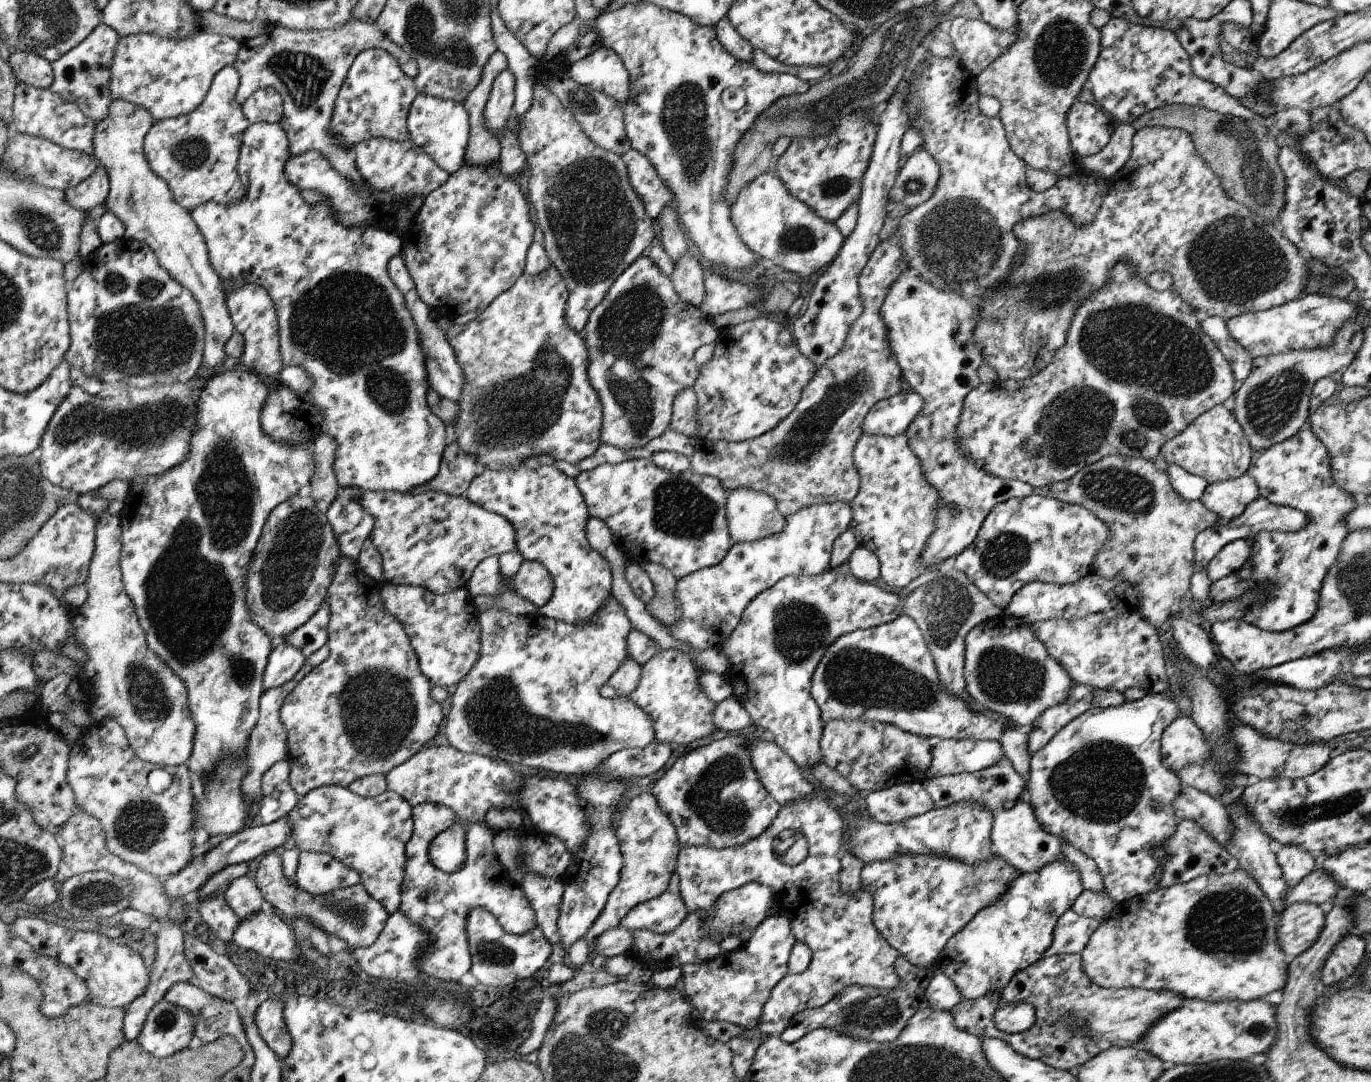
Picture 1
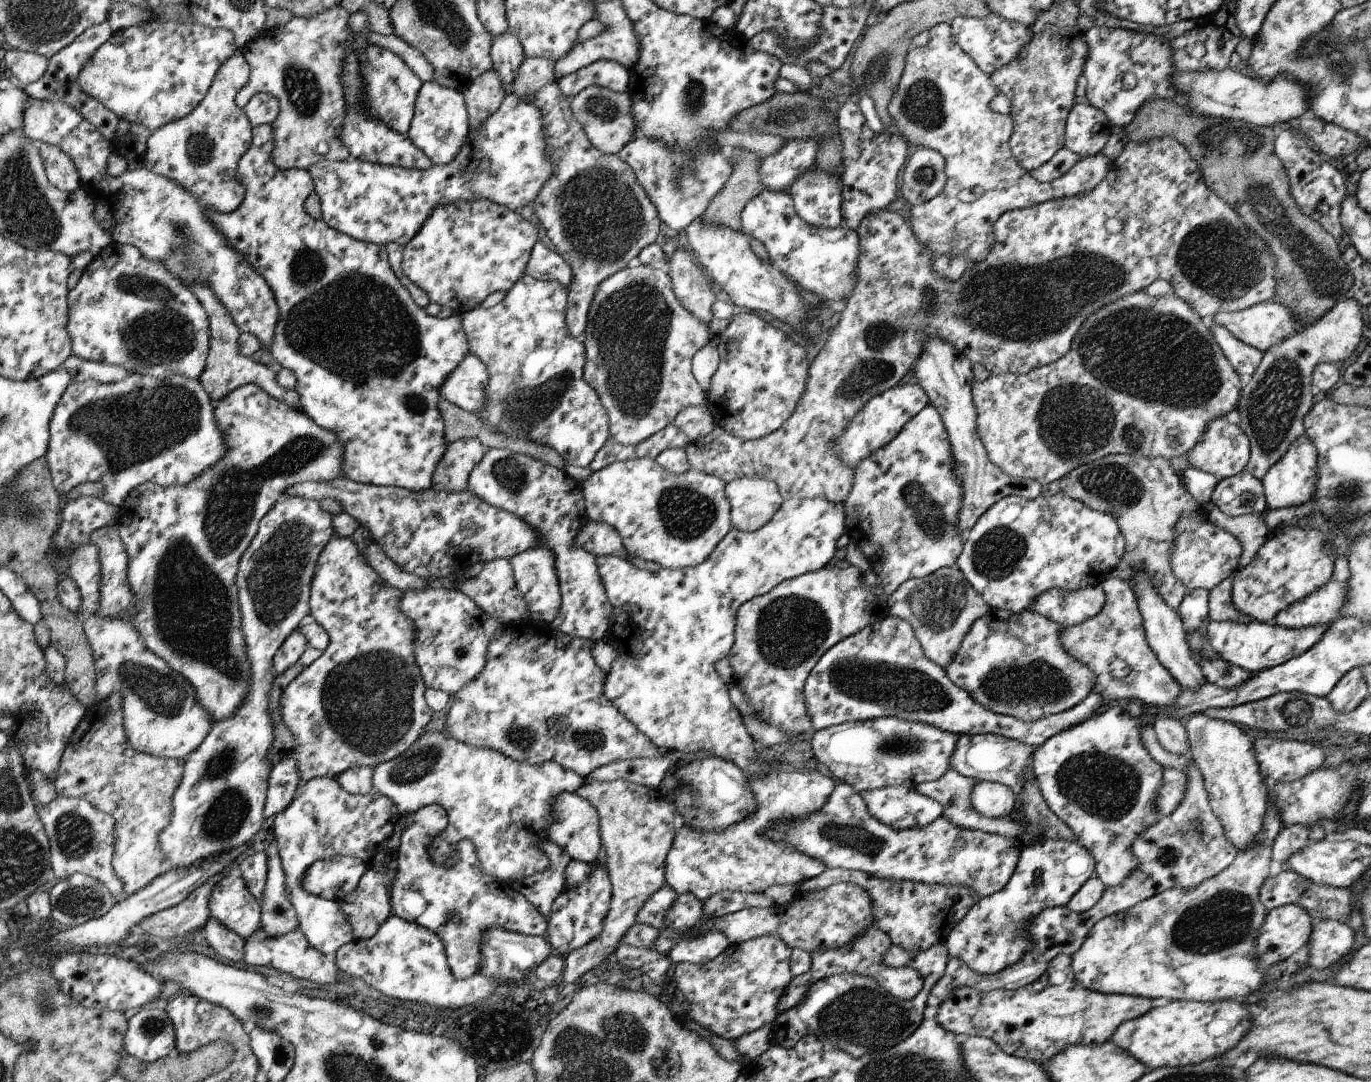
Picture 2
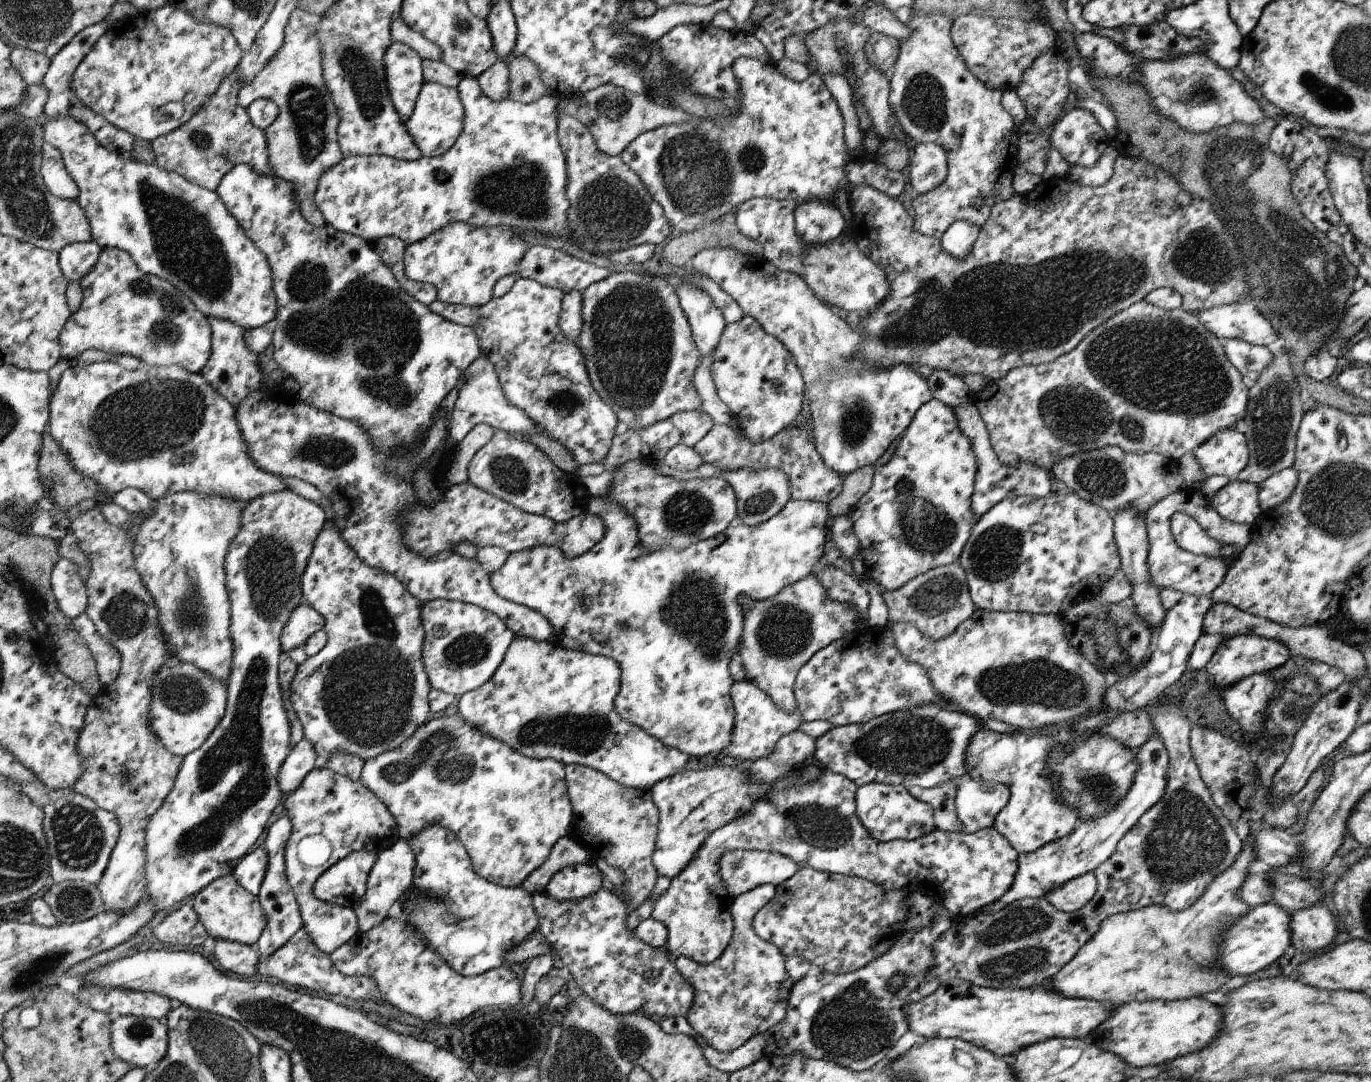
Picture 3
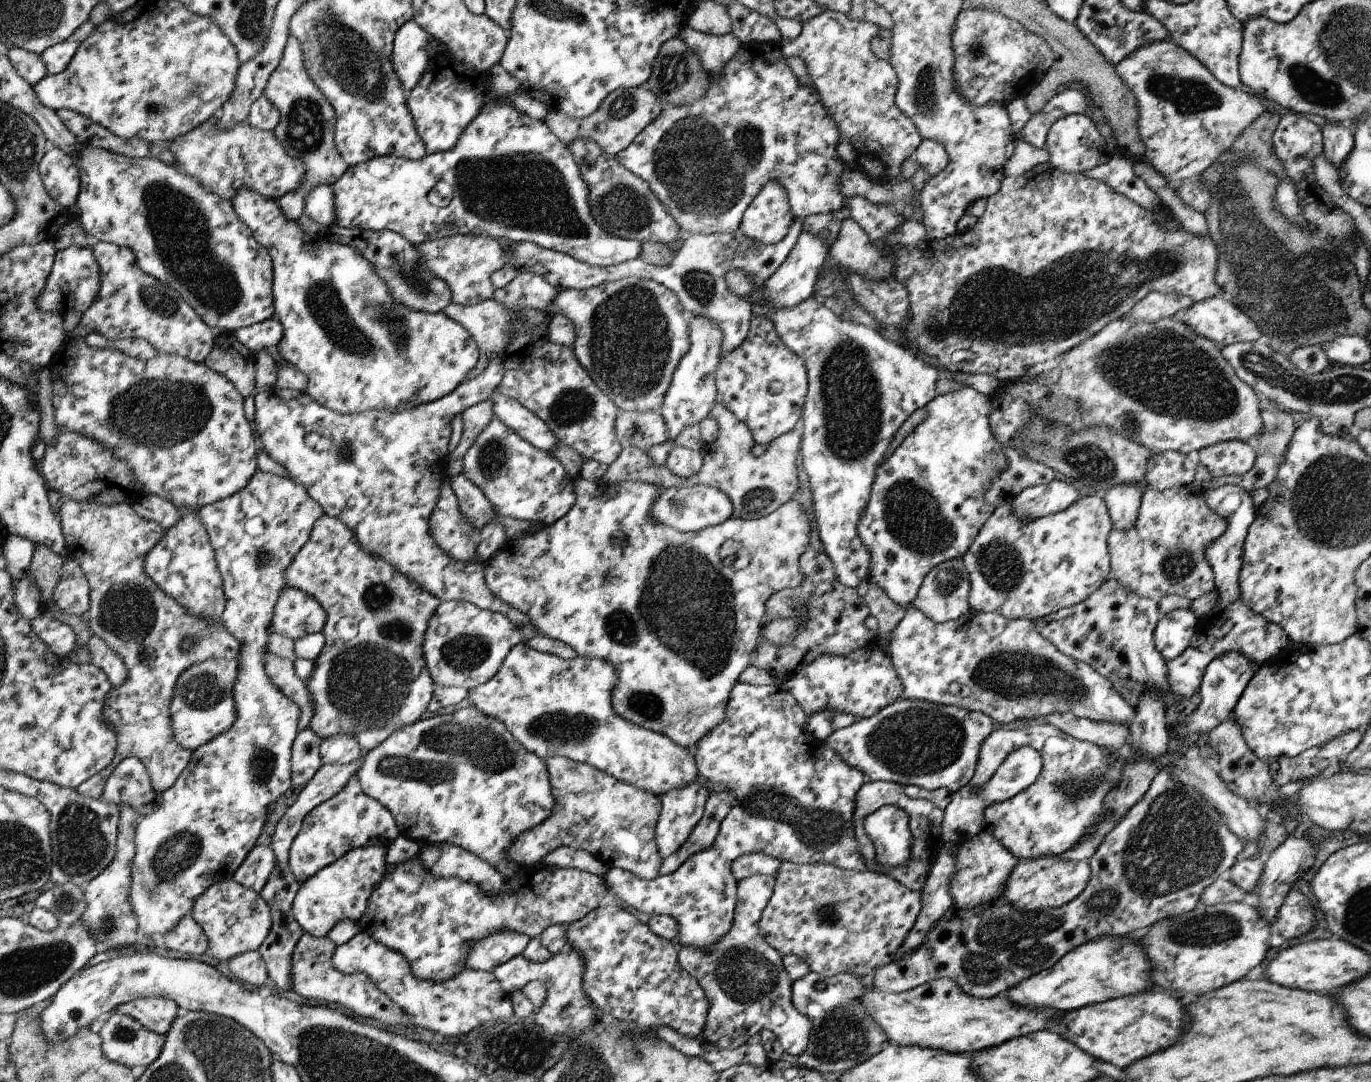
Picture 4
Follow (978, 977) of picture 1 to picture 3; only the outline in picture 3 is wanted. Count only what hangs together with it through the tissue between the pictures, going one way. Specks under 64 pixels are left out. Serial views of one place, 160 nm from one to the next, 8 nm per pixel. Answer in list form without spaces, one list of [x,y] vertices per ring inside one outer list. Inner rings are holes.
[[[1155,734],[1135,752],[1139,768],[1127,794],[1117,803],[1117,806],[1098,817],[1084,821],[1077,820],[1074,829],[1069,834],[1047,842],[1046,845],[1027,854],[1018,854],[1018,868],[1011,886],[1008,886],[1006,892],[998,899],[987,903],[973,914],[977,912],[993,914],[1019,899],[1043,897],[1050,890],[1058,889],[1063,886],[1063,883],[1092,872],[1094,868],[1105,862],[1113,854],[1119,839],[1163,796],[1165,790],[1168,754],[1161,739]]]

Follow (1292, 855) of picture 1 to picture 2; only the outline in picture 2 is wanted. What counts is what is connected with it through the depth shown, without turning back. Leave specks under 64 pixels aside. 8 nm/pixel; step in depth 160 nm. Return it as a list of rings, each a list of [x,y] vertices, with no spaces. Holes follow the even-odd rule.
[[[1301,825],[1281,827],[1271,843],[1271,858],[1283,864],[1292,854],[1308,845],[1308,828]]]

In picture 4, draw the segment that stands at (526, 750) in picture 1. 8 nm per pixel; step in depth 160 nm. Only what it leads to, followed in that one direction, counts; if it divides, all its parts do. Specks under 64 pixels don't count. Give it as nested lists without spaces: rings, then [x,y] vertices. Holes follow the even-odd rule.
[[[519,643],[515,650],[511,650],[511,654],[507,654],[503,670],[499,670],[499,674],[495,674],[495,678],[490,681],[467,691],[467,700],[475,710],[501,722],[525,750],[538,758],[561,756],[581,762],[657,796],[667,794],[675,788],[685,788],[687,784],[699,780],[692,749],[675,744],[666,735],[636,726],[614,711],[610,701],[615,682],[615,668],[605,660],[579,656],[566,660]]]

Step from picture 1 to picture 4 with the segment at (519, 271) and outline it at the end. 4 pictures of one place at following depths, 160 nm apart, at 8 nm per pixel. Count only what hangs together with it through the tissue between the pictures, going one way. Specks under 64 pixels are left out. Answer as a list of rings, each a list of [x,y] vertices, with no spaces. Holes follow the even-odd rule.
[[[455,233],[444,238],[423,242],[417,245],[419,264],[423,270],[439,276],[450,287],[451,303],[459,306],[471,306],[491,299],[493,286],[489,276],[505,264],[505,250],[497,240],[482,235],[461,235]]]

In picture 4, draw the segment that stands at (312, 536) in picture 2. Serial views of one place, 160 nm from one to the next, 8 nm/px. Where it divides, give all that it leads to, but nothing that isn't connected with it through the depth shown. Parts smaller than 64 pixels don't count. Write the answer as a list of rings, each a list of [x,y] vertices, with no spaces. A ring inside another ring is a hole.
[[[256,469],[250,482],[242,490],[198,509],[195,516],[201,520],[217,559],[221,572],[222,590],[226,607],[220,620],[230,634],[239,638],[241,652],[238,681],[233,687],[235,717],[231,728],[211,738],[209,742],[191,751],[190,762],[175,782],[161,793],[161,804],[155,812],[139,820],[134,828],[133,858],[129,886],[129,906],[137,922],[137,937],[148,939],[152,934],[167,934],[183,917],[191,914],[195,901],[201,893],[217,882],[233,877],[231,872],[239,867],[255,840],[261,834],[265,812],[289,786],[291,746],[297,737],[297,718],[302,713],[299,706],[277,690],[263,672],[263,652],[267,651],[267,628],[274,614],[279,592],[287,583],[283,570],[290,566],[295,554],[307,542],[312,525],[324,513],[317,502],[307,495],[306,488],[290,477],[275,476]],[[261,518],[263,532],[249,536],[244,530],[245,522]]]

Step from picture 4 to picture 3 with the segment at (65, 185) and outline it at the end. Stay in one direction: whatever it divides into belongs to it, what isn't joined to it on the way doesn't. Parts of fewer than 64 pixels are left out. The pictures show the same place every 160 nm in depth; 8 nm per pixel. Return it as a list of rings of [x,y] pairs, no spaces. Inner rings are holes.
[[[47,143],[42,145],[41,151],[41,175],[46,189],[57,198],[75,199],[78,188],[66,170],[61,152]]]

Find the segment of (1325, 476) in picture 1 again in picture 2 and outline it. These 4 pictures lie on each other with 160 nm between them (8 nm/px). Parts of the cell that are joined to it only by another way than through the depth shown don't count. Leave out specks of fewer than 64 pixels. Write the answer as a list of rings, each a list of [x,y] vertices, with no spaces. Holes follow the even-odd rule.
[[[1305,433],[1291,441],[1286,453],[1274,462],[1260,478],[1267,509],[1304,505],[1314,497],[1318,473],[1316,456],[1316,448]],[[1331,545],[1326,546],[1326,554],[1331,555],[1332,571],[1331,576],[1317,590],[1311,591],[1303,598],[1287,605],[1287,608],[1280,610],[1271,620],[1271,624],[1278,627],[1286,627],[1289,629],[1298,627],[1308,627],[1320,625],[1321,623],[1333,622],[1339,618],[1339,611],[1344,601],[1344,592],[1346,591],[1346,582],[1348,579],[1348,564],[1346,555],[1338,553],[1332,549]]]

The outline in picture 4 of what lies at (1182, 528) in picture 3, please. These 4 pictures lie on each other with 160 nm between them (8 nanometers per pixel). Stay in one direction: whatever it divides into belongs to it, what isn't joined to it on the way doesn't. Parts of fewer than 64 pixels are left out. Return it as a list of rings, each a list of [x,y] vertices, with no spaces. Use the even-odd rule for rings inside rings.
[[[1224,485],[1207,489],[1202,493],[1206,506],[1226,521],[1226,532],[1221,540],[1211,540],[1204,548],[1204,558],[1212,571],[1215,590],[1218,593],[1217,605],[1207,614],[1197,617],[1197,625],[1189,645],[1174,660],[1164,660],[1167,668],[1167,684],[1175,699],[1191,697],[1199,691],[1204,669],[1207,664],[1225,652],[1239,652],[1247,659],[1262,664],[1287,646],[1289,638],[1275,624],[1254,614],[1239,599],[1237,580],[1242,568],[1242,545],[1255,519],[1256,507],[1249,492],[1236,485]]]

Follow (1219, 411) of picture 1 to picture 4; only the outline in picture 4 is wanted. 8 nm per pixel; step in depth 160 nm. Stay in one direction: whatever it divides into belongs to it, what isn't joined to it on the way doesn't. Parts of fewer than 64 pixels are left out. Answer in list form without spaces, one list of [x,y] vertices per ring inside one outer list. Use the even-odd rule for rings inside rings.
[[[1231,440],[1219,442],[1199,453],[1199,464],[1203,465],[1211,477],[1243,475],[1253,467],[1256,452],[1245,441]]]

